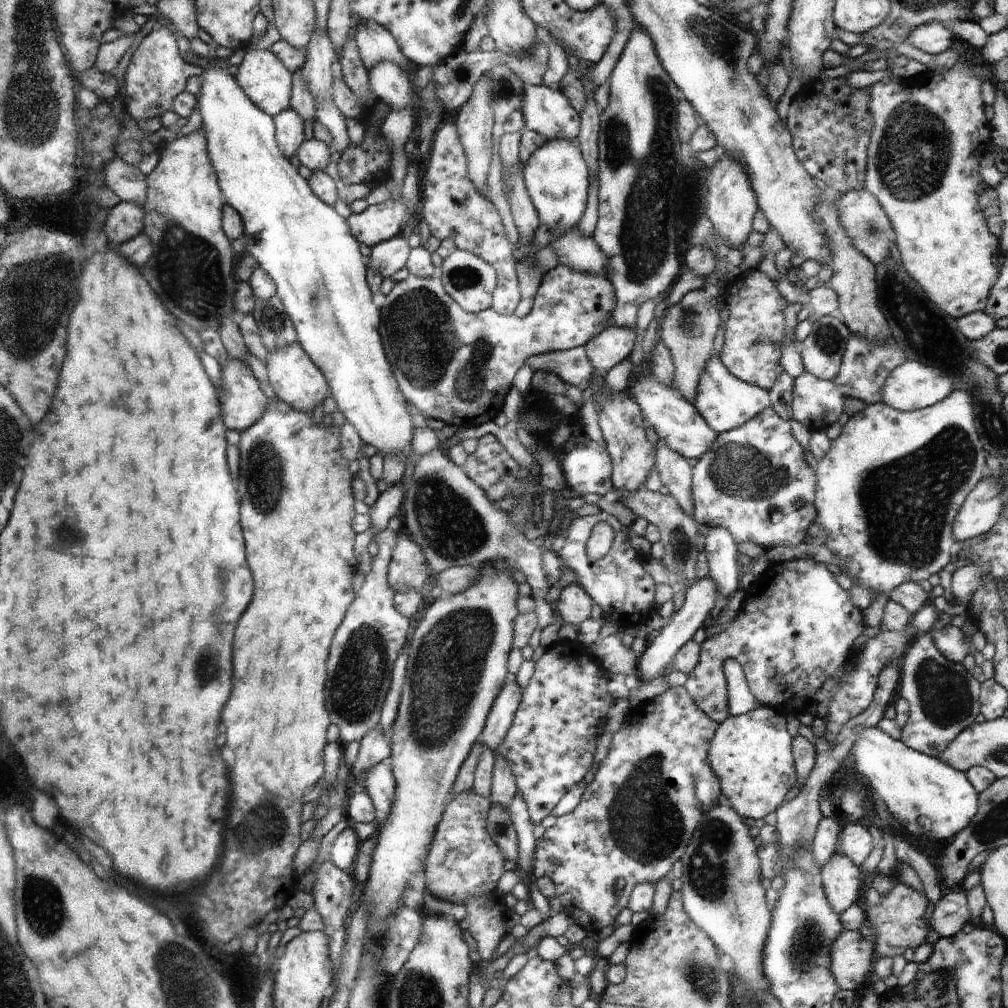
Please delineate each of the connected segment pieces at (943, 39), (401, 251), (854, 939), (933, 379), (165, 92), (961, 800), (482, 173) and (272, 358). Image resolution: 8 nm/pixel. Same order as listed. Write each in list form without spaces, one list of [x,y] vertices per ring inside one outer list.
[[[938,23],[923,24],[913,32],[907,40],[914,48],[928,52],[928,54],[940,54],[950,48],[952,40],[956,36],[949,28]]]
[[[394,236],[392,240],[371,247],[367,259],[370,260],[372,270],[382,274],[385,279],[394,276],[400,268],[406,266],[410,251],[406,238]]]
[[[845,930],[833,948],[833,975],[844,990],[856,990],[864,982],[872,964],[872,944],[858,931]]]
[[[906,361],[900,364],[883,388],[882,403],[902,411],[915,411],[928,408],[942,400],[948,399],[957,387],[954,376],[948,372],[942,372],[942,368],[934,368],[933,365],[922,364],[920,361]]]
[[[162,26],[159,30],[145,37],[132,56],[132,62],[126,74],[126,89],[123,91],[123,96],[128,104],[128,112],[137,121],[162,118],[166,112],[174,110],[174,100],[188,88],[190,78],[194,78],[194,76],[198,76],[201,73],[202,65],[186,62],[182,52],[180,52],[180,48],[178,48],[178,38],[176,38],[170,28]]]
[[[864,728],[852,744],[854,771],[881,799],[906,834],[924,843],[945,844],[966,828],[978,812],[978,792],[966,772],[938,758],[914,751],[877,728]]]
[[[481,75],[474,86],[472,96],[461,106],[458,118],[456,118],[456,130],[460,136],[460,142],[464,146],[464,154],[468,160],[468,178],[472,186],[476,188],[478,194],[488,198],[488,175],[490,172],[490,160],[492,158],[492,125],[494,124],[494,114],[490,106],[492,96],[492,80],[488,76]]]
[[[282,344],[280,350],[268,352],[266,372],[268,373],[268,382],[277,398],[292,408],[302,410],[302,412],[312,413],[316,406],[322,404],[324,398],[328,398],[328,394],[332,394],[328,388],[329,384],[326,384],[325,375],[313,363],[313,359],[302,348],[301,344],[292,344],[292,346]]]

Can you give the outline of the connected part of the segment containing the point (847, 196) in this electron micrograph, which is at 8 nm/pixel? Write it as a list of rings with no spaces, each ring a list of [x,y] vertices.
[[[862,188],[862,190],[843,193],[838,204],[841,205],[846,234],[850,236],[858,252],[862,252],[875,265],[880,264],[886,256],[890,255],[890,245],[897,244],[897,232],[885,209],[882,208],[881,202],[869,190]]]

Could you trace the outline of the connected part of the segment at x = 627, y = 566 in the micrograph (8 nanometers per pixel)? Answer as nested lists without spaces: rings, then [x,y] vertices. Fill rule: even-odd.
[[[602,511],[582,517],[572,516],[570,526],[566,530],[564,546],[557,555],[559,560],[564,562],[564,566],[568,566],[576,574],[577,584],[588,593],[595,604],[602,608],[605,619],[618,624],[621,630],[632,626],[630,622],[642,622],[642,625],[647,622],[654,608],[654,580],[640,564],[638,552],[632,548],[628,540],[628,527],[624,528],[617,517]],[[598,522],[606,522],[612,526],[614,542],[604,558],[590,562],[586,554],[586,542],[590,540],[590,534]]]

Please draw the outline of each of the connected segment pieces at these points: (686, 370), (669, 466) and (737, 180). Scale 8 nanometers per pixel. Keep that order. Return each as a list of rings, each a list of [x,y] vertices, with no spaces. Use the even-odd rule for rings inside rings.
[[[694,289],[684,295],[680,302],[666,308],[665,317],[658,327],[658,339],[662,340],[672,355],[674,386],[680,390],[678,394],[687,401],[695,399],[700,372],[713,356],[714,338],[721,324],[716,305],[717,300],[712,290]]]
[[[658,440],[657,467],[660,480],[670,491],[670,495],[676,498],[678,506],[684,512],[692,515],[694,508],[691,497],[692,468],[688,459],[681,454],[670,450],[664,440]]]
[[[720,151],[720,158],[709,168],[707,176],[710,194],[708,197],[707,217],[714,227],[715,234],[722,238],[723,250],[744,244],[748,234],[752,232],[754,214],[760,209],[757,192],[753,188],[753,180],[749,176],[746,164],[738,160],[738,156],[730,156],[728,152]]]

